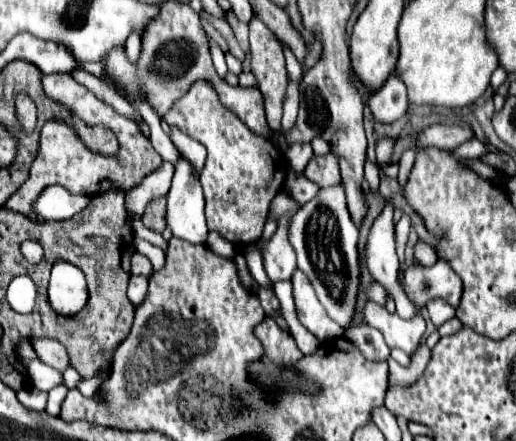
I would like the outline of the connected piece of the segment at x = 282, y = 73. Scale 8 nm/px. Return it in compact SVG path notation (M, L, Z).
M252 27L250 53L251 71L264 97L267 123L272 131L281 131L282 103L288 87L282 47L270 29Z

